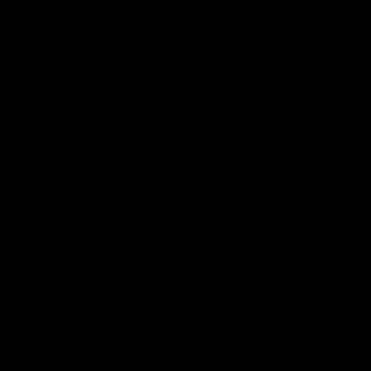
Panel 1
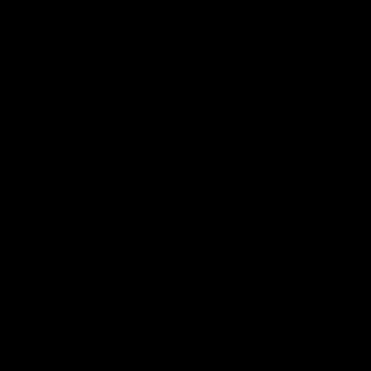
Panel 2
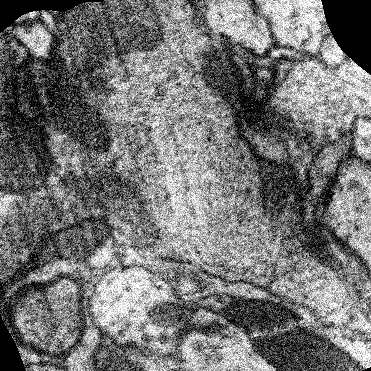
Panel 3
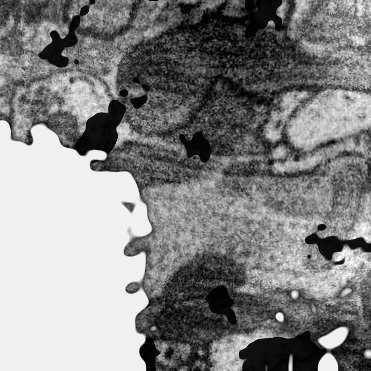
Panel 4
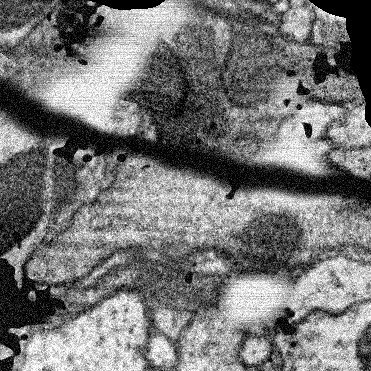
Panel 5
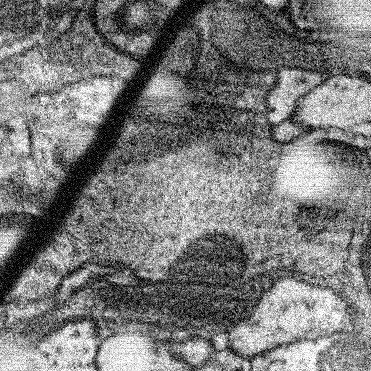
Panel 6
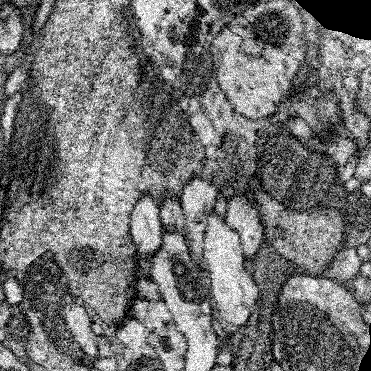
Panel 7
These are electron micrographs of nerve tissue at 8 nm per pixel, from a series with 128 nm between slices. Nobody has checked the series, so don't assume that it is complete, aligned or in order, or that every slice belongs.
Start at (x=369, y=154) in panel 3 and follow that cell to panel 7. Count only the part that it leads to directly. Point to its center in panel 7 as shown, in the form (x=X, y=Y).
(x=7, y=31)

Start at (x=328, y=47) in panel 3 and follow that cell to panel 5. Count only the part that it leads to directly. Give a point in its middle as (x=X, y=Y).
(x=253, y=351)

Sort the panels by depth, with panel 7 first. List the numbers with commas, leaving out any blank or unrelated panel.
7, 4, 6, 5, 3

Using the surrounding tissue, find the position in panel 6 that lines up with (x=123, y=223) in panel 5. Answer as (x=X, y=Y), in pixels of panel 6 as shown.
(x=71, y=231)

